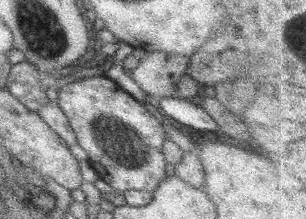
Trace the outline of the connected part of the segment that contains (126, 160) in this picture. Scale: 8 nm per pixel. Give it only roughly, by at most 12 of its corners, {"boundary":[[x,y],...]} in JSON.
{"boundary":[[104,76],[58,89],[116,192],[166,176],[162,124]]}

